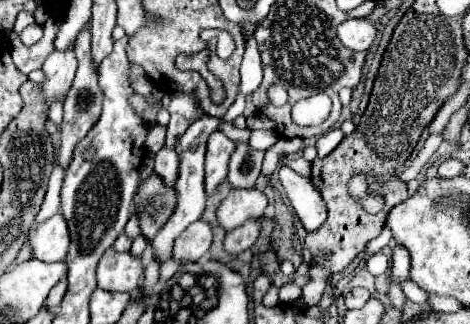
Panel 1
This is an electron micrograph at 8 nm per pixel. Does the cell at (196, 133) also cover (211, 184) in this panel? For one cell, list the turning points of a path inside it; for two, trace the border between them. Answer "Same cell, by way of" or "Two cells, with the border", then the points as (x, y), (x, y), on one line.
Two cells, with the border (208, 195), (206, 195), (205, 190), (204, 171), (207, 138), (208, 135), (212, 134), (212, 131), (219, 129)

